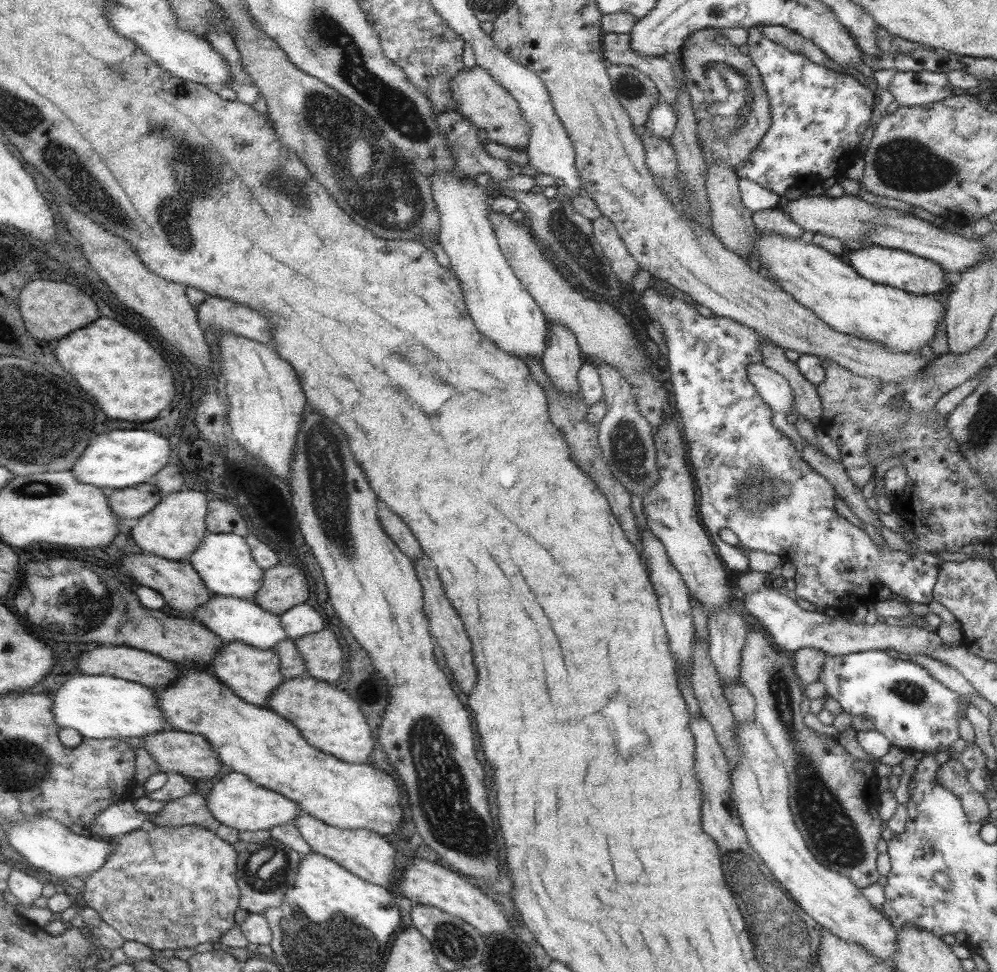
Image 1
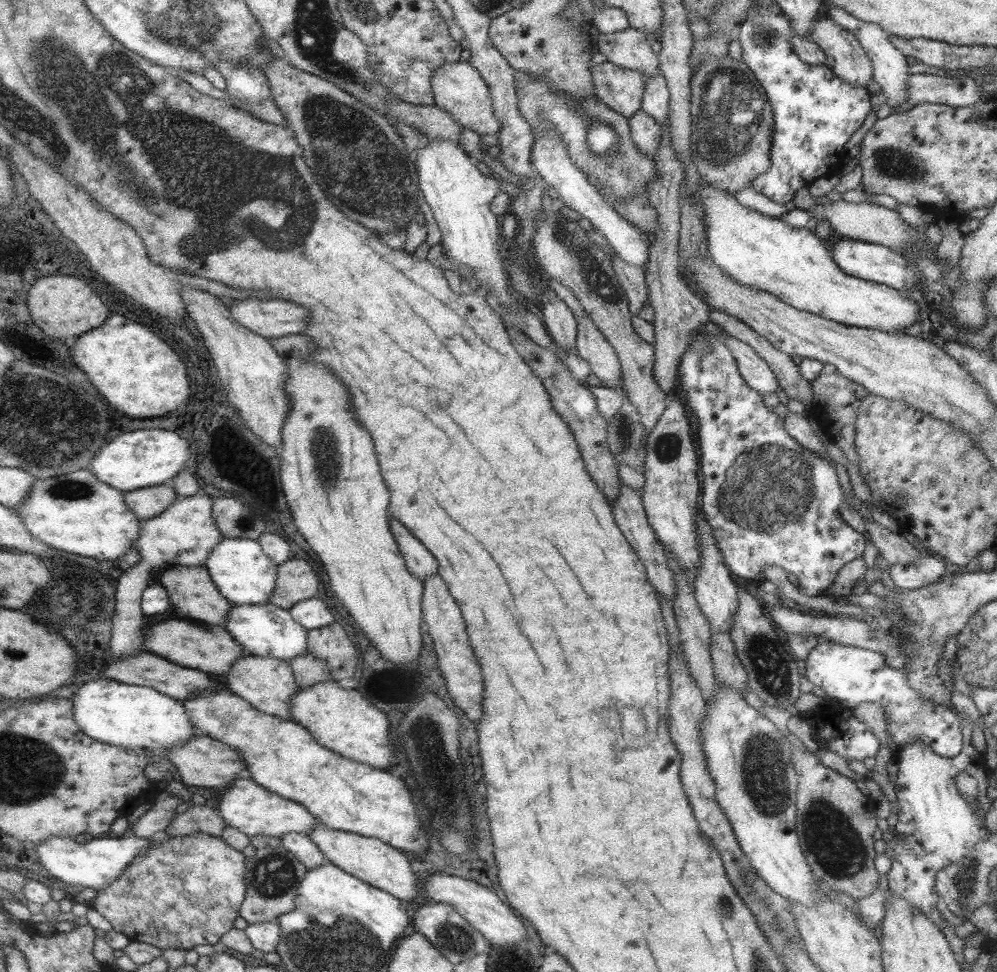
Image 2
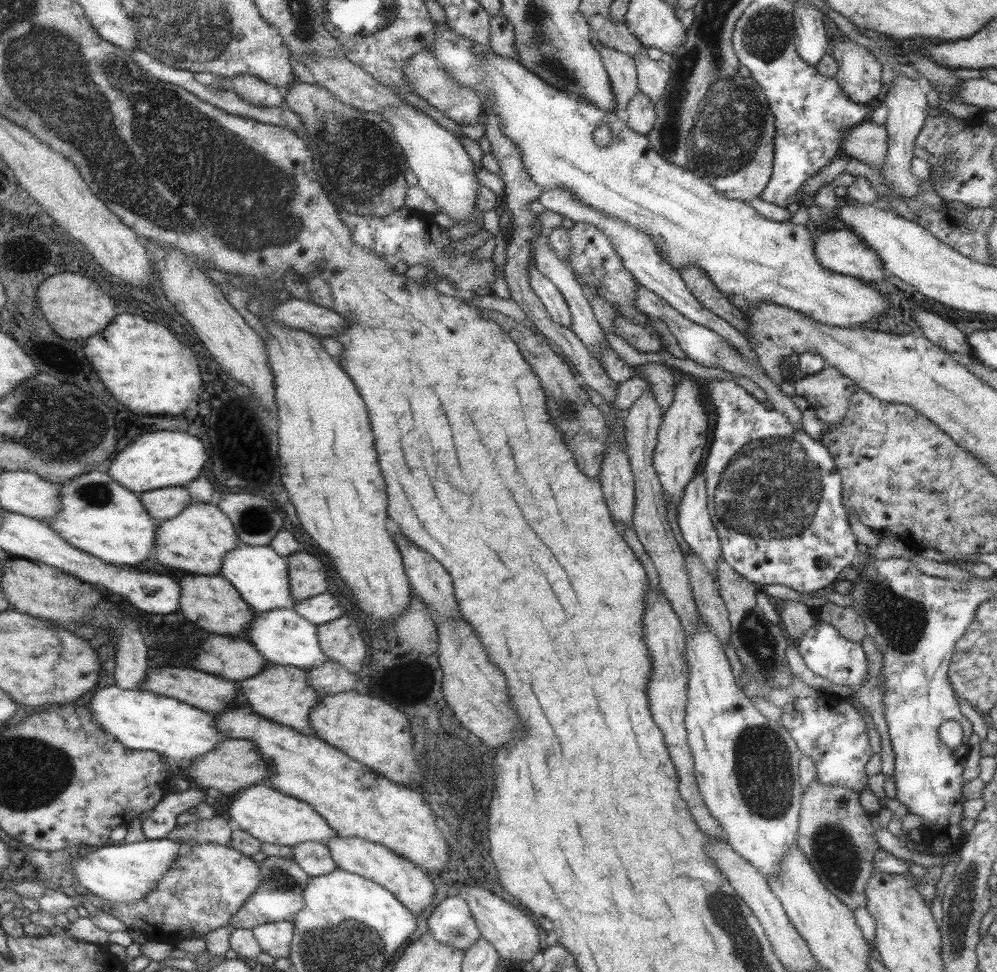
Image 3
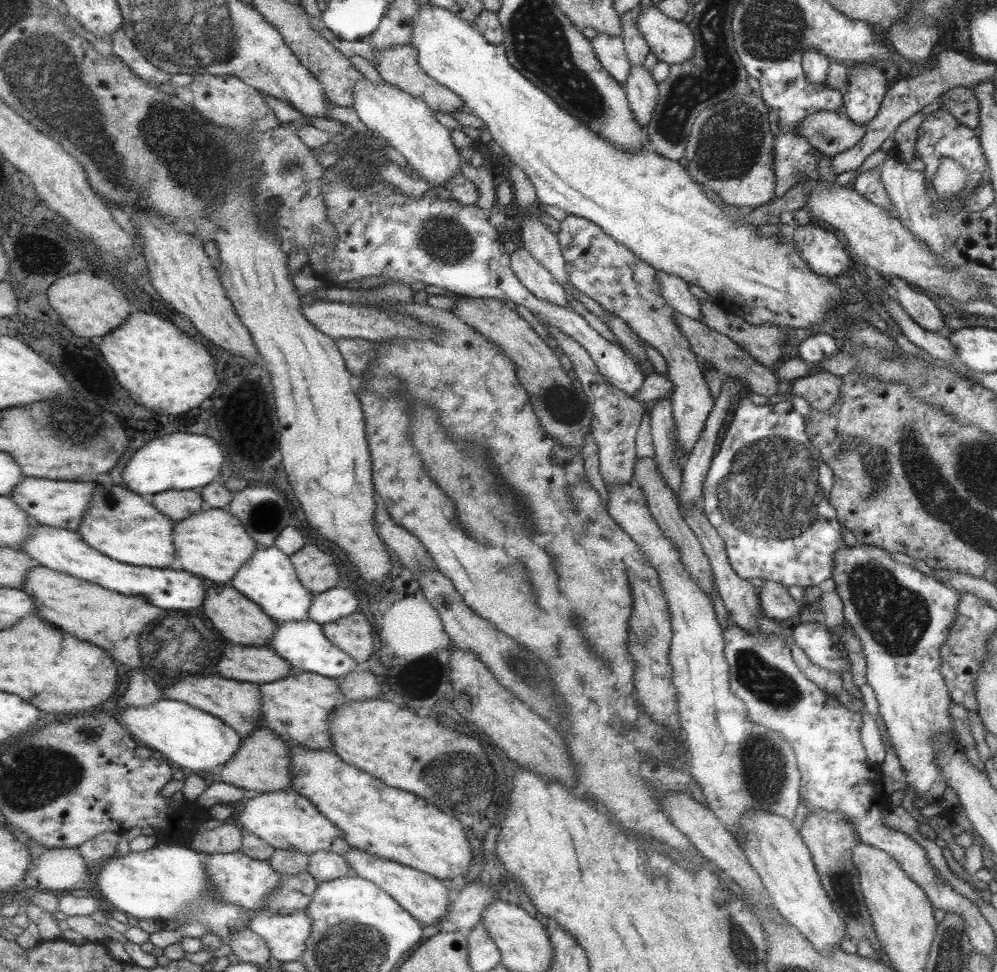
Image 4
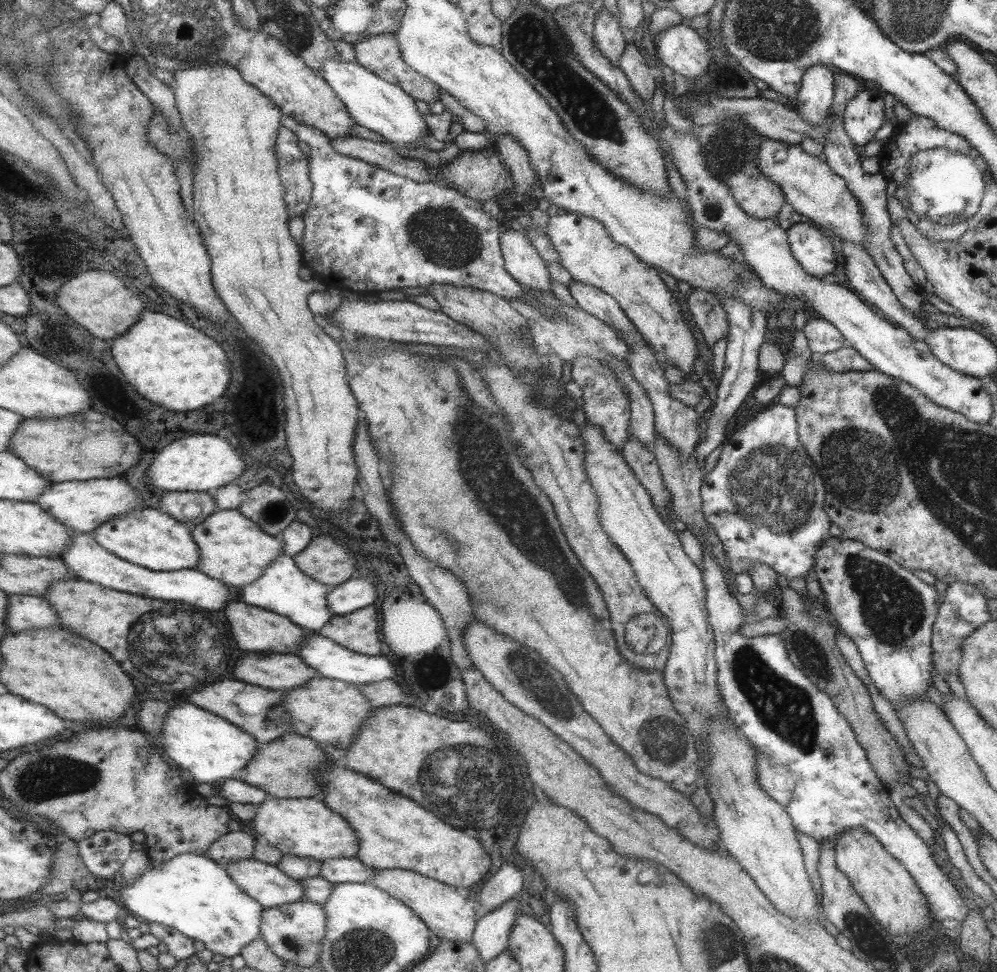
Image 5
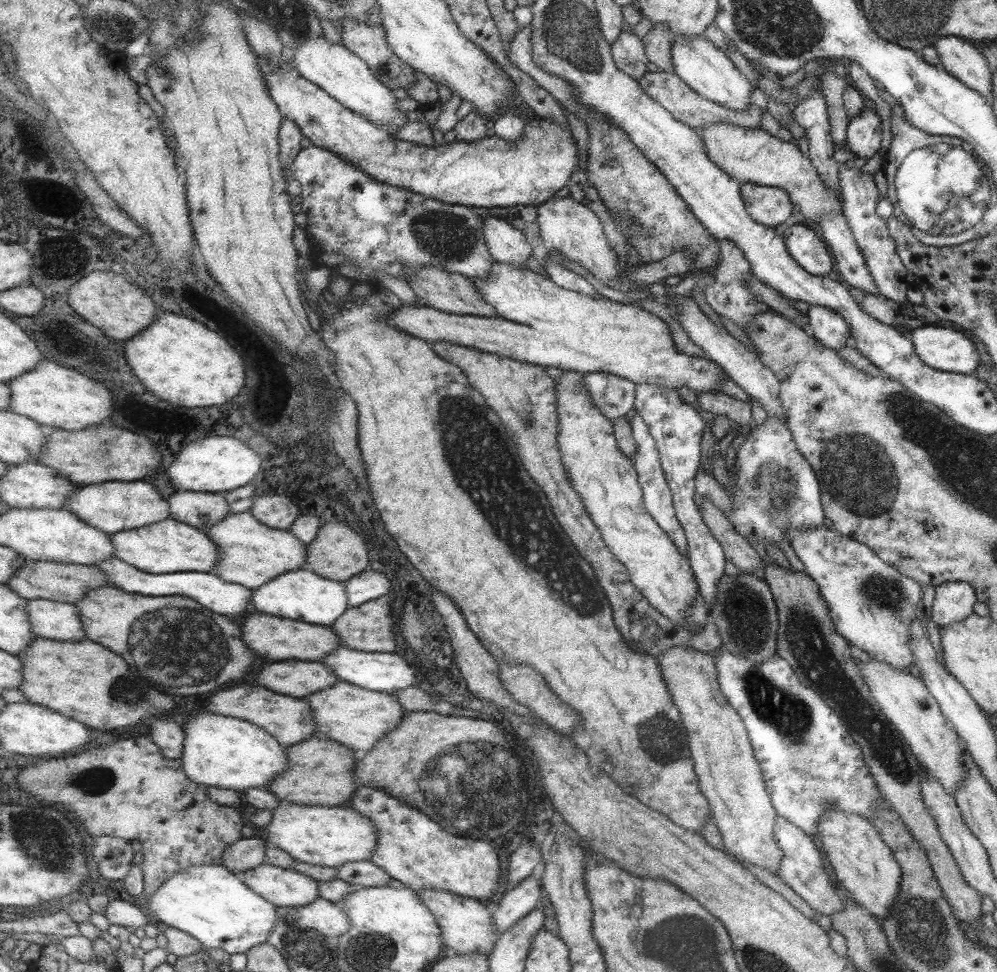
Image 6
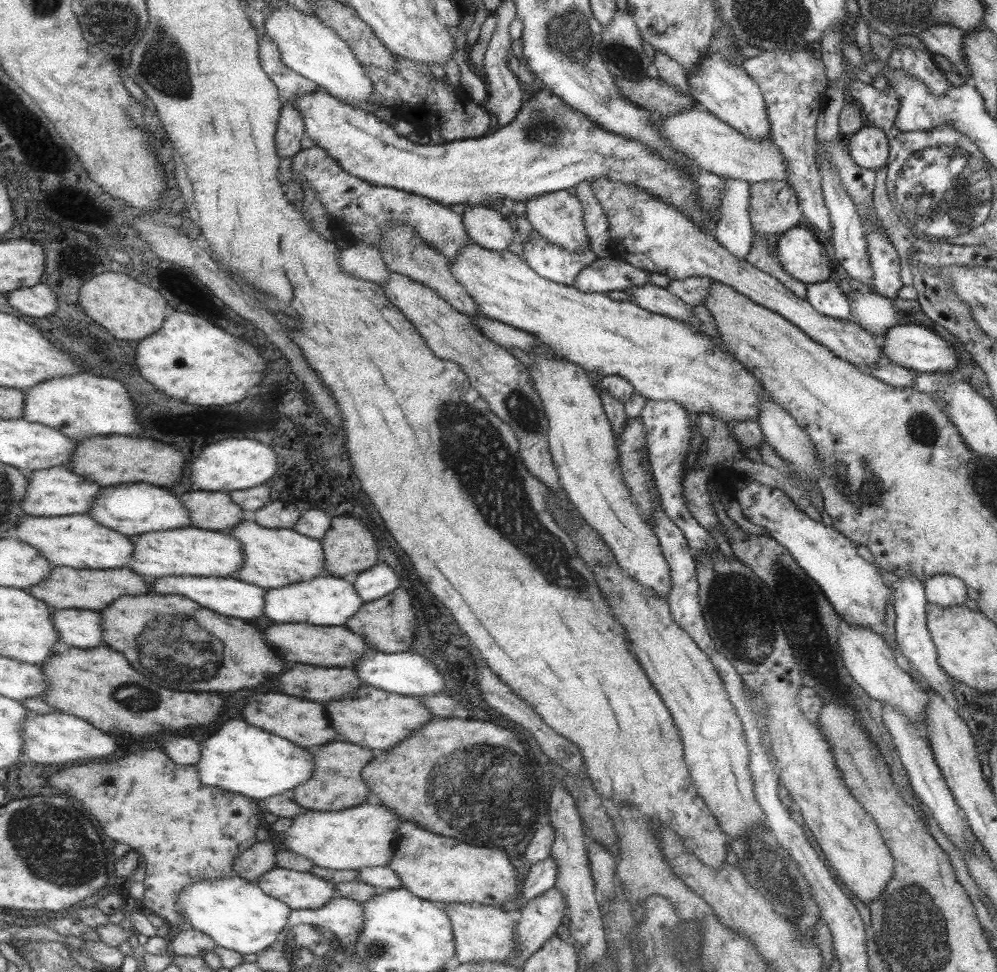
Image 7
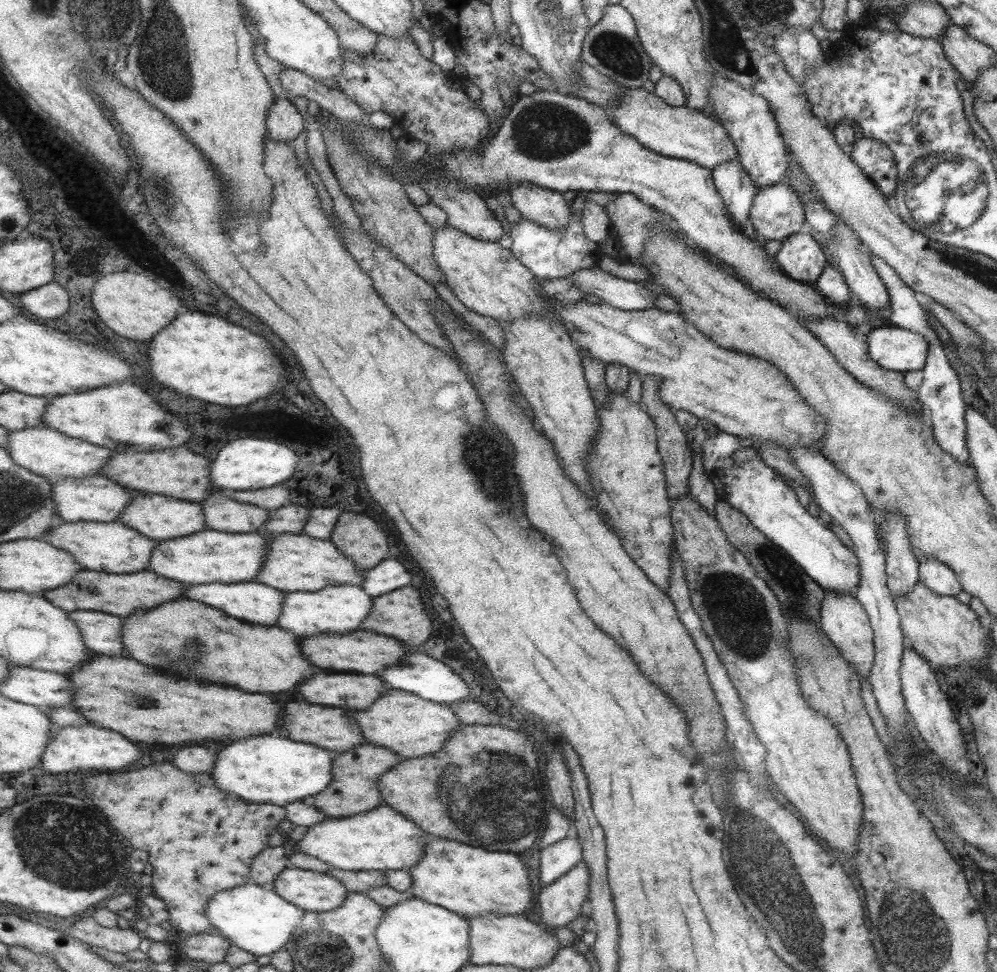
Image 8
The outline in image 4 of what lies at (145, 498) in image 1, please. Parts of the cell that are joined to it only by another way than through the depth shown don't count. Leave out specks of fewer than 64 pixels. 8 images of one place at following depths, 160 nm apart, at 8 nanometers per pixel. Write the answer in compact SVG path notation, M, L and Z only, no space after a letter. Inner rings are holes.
M198 489L160 492L149 499L162 513L176 522L177 520L185 520L204 510L201 490Z

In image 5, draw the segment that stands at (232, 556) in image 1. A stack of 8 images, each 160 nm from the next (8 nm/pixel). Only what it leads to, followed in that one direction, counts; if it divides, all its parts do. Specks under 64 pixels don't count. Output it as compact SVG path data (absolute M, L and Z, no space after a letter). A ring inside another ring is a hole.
M282 554L272 562L259 580L241 587L240 597L237 599L289 617L295 624L301 625L308 631L320 631L335 615L329 607L327 597L334 588L335 585L326 585L312 576L307 576L301 571L294 557Z

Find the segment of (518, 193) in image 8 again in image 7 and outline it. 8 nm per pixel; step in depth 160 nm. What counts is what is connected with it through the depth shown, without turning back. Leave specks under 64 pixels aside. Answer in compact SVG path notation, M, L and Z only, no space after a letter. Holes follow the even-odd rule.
M565 190L545 193L524 200L524 217L530 222L535 234L546 241L568 251L580 251L584 244L588 244L588 236L583 228L582 210L575 195Z

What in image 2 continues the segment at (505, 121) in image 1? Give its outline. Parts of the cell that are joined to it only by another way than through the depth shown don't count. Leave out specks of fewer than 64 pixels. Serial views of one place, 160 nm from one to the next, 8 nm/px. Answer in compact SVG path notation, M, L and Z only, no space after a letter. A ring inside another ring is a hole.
M466 58L456 63L445 63L436 68L433 73L433 92L436 105L455 116L462 126L479 135L496 134L500 130L500 123L496 120L491 93L485 85L485 78Z

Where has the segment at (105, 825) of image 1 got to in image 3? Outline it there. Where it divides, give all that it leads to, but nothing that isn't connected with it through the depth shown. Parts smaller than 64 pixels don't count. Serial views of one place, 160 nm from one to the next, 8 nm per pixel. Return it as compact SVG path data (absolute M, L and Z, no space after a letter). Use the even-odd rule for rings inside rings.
M190 789L181 793L171 793L148 814L146 820L141 824L144 839L162 840L178 828L177 816L183 812L190 812L199 804L205 803L207 794L205 790Z

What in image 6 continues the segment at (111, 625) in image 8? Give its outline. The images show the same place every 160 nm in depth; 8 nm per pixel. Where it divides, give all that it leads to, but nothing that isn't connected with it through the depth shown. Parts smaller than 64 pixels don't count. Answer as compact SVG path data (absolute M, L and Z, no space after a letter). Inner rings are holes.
M47 599L29 600L33 630L53 640L85 640L87 633L77 605Z

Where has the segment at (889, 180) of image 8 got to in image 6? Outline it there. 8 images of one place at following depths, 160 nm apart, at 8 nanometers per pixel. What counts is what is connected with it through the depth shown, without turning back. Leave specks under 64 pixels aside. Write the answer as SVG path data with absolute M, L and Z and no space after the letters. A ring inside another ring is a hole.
M863 108L861 113L850 118L844 140L846 151L867 161L879 150L879 140L881 140L881 120L874 109Z

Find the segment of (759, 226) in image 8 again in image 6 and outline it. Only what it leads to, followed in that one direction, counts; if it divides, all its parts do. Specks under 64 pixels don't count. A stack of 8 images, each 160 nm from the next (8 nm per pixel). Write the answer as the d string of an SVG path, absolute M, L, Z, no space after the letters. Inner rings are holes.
M743 182L740 183L740 195L748 215L769 228L785 222L793 212L793 203L782 188Z

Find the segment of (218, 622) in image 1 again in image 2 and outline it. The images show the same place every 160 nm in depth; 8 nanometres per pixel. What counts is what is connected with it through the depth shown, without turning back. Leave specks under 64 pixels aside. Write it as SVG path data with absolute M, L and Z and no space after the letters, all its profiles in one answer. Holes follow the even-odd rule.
M271 602L263 604L235 604L225 628L251 655L275 657L291 661L309 650L309 629L299 624L290 609Z

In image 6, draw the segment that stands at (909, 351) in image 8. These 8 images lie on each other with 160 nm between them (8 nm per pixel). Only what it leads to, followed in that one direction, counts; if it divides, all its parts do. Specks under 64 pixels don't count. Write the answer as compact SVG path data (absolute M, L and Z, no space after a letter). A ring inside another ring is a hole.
M923 326L911 330L909 340L917 357L929 368L941 372L974 374L977 352L971 342L954 329Z

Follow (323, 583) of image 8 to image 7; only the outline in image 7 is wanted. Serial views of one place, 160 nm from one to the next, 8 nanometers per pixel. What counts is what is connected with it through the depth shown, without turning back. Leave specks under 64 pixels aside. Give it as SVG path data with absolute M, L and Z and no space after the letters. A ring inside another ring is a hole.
M245 520L241 526L233 530L233 536L241 540L245 553L244 567L233 578L248 581L249 584L261 585L261 588L273 589L329 574L325 570L326 552L322 541L315 540L295 529L275 530L263 526Z

